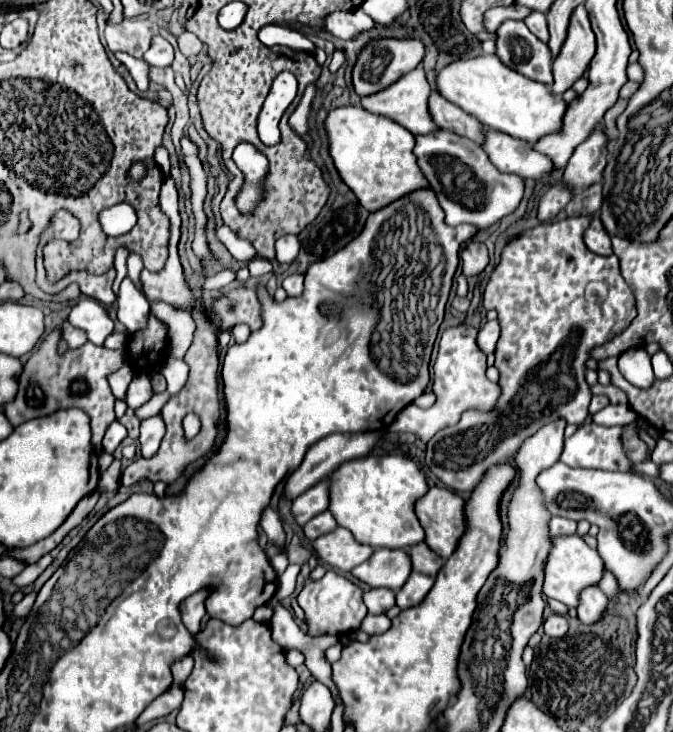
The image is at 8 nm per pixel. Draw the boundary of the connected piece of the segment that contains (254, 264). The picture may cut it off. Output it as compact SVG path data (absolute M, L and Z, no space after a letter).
M255 257L248 261L248 269L250 269L252 277L260 277L260 275L266 275L272 271L272 263L262 257Z

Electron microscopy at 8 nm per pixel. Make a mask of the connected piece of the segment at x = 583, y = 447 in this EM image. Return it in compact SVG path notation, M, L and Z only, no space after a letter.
M582 423L578 431L564 439L564 451L560 461L570 467L592 467L592 469L606 469L606 471L624 471L632 473L634 463L626 455L626 441L624 441L624 427L602 427L596 423Z

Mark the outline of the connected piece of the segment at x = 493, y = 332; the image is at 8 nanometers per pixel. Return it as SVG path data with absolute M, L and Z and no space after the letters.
M488 321L488 323L486 323L486 325L482 325L482 329L478 331L476 343L478 343L478 347L480 347L486 355L492 355L492 353L494 353L494 347L496 347L498 337L500 337L498 321Z

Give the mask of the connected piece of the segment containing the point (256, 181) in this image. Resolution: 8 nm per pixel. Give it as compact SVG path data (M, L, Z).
M240 141L234 149L234 161L244 173L244 183L236 195L236 206L242 213L252 213L266 195L268 157L252 143Z

